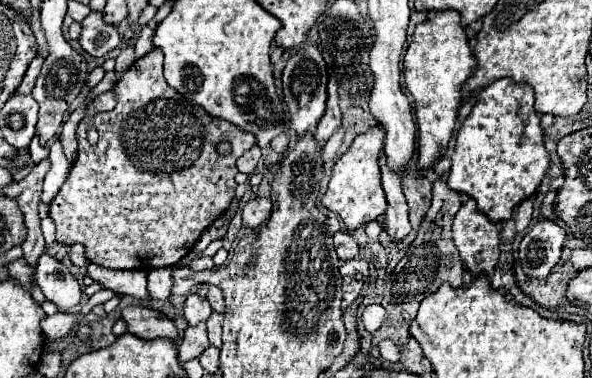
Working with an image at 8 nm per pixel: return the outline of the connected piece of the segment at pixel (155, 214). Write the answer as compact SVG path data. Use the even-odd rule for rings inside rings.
M153 49L127 69L123 79L115 85L115 95L117 107L113 111L85 117L85 121L79 123L79 155L67 181L49 205L49 217L57 227L57 243L85 245L87 259L107 269L151 271L177 265L195 247L201 233L229 209L237 187L235 161L255 145L255 137L237 131L231 123L205 115L201 107L177 95L177 91L173 91L163 79L161 49ZM91 125L99 133L99 141L95 145L89 145L87 141ZM221 141L229 141L233 145L231 155L223 157L217 153L217 145Z

